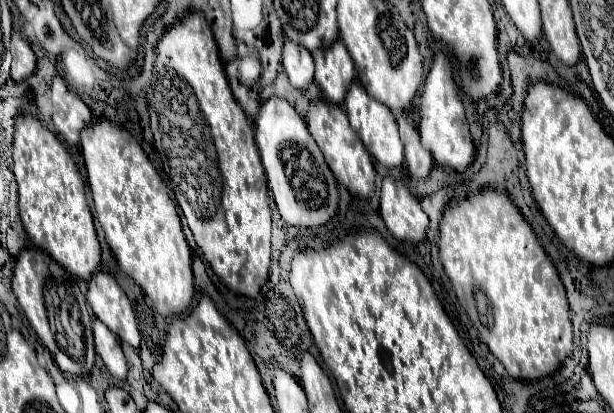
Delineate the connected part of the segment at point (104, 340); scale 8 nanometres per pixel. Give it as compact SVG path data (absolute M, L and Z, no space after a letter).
M94 318L94 344L96 344L96 352L100 354L100 358L104 360L104 364L108 366L110 374L118 380L126 378L128 366L126 366L126 358L122 354L122 346L120 340L114 332L110 332L110 328L100 322L98 318Z

